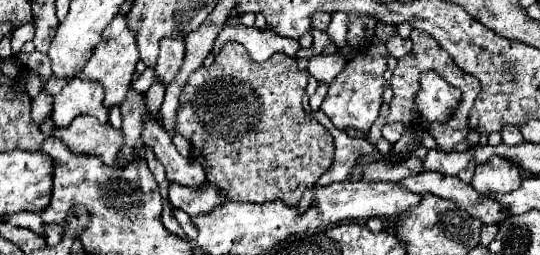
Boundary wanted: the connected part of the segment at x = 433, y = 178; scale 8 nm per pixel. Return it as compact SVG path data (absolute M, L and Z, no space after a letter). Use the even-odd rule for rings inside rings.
M426 171L400 183L414 193L432 193L436 197L454 201L458 203L458 207L480 219L484 225L502 223L508 217L508 211L500 203L496 203L494 199L484 199L484 195L480 195L472 185L462 183L458 177Z

